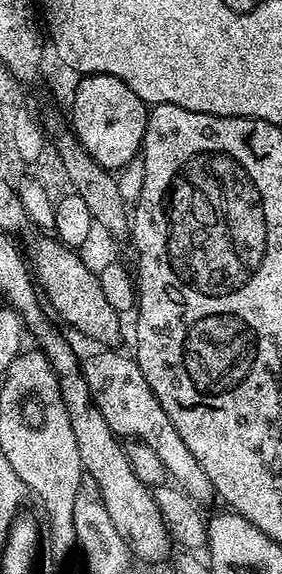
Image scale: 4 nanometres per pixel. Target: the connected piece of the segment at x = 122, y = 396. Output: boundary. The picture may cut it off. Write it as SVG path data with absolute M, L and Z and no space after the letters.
M99 349L96 355L82 360L83 376L97 409L101 409L101 417L109 421L109 429L113 429L116 437L131 435L127 437L149 445L149 449L161 457L161 465L165 465L168 476L196 505L214 500L216 493L209 477L205 477L205 469L201 469L197 457L189 453L189 445L181 441L181 433L177 433L173 421L169 421L169 413L161 409L161 401L157 401L153 389L149 389L145 373L141 373L139 364L130 354L122 355L115 350L119 349Z

